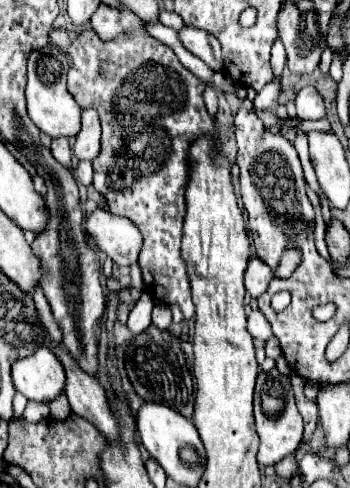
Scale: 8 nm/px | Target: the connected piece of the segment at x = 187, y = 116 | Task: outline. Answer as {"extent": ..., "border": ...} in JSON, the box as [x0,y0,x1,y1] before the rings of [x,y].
{"extent":[49,27,214,320],"border":[[[52,27],[49,45],[62,49],[70,58],[72,66],[68,72],[68,90],[80,108],[96,108],[102,122],[102,150],[94,162],[94,188],[106,198],[112,214],[130,218],[142,232],[144,246],[138,256],[142,270],[142,280],[146,292],[160,304],[178,304],[184,320],[194,316],[194,304],[190,298],[190,286],[186,268],[180,256],[182,240],[182,220],[186,214],[184,188],[188,184],[186,154],[190,142],[214,130],[214,120],[206,112],[202,90],[204,82],[196,78],[188,68],[182,66],[174,50],[160,40],[144,32],[132,32],[118,36],[112,42],[104,42],[92,28],[80,32],[76,40],[71,40],[66,31]]]}

